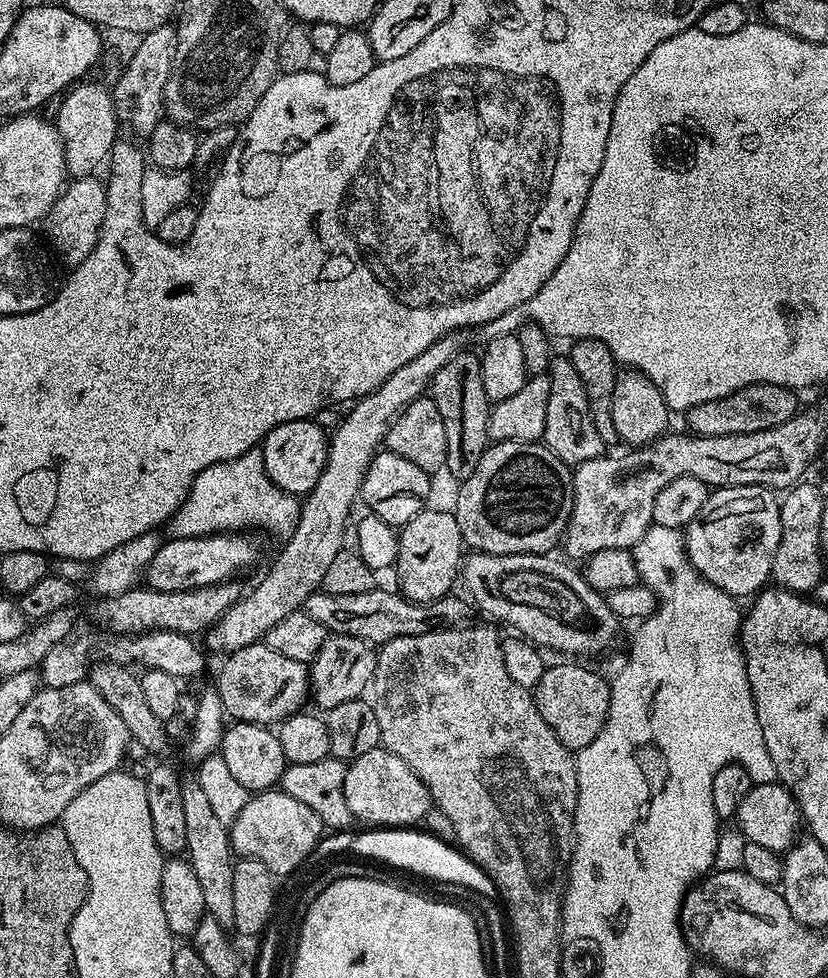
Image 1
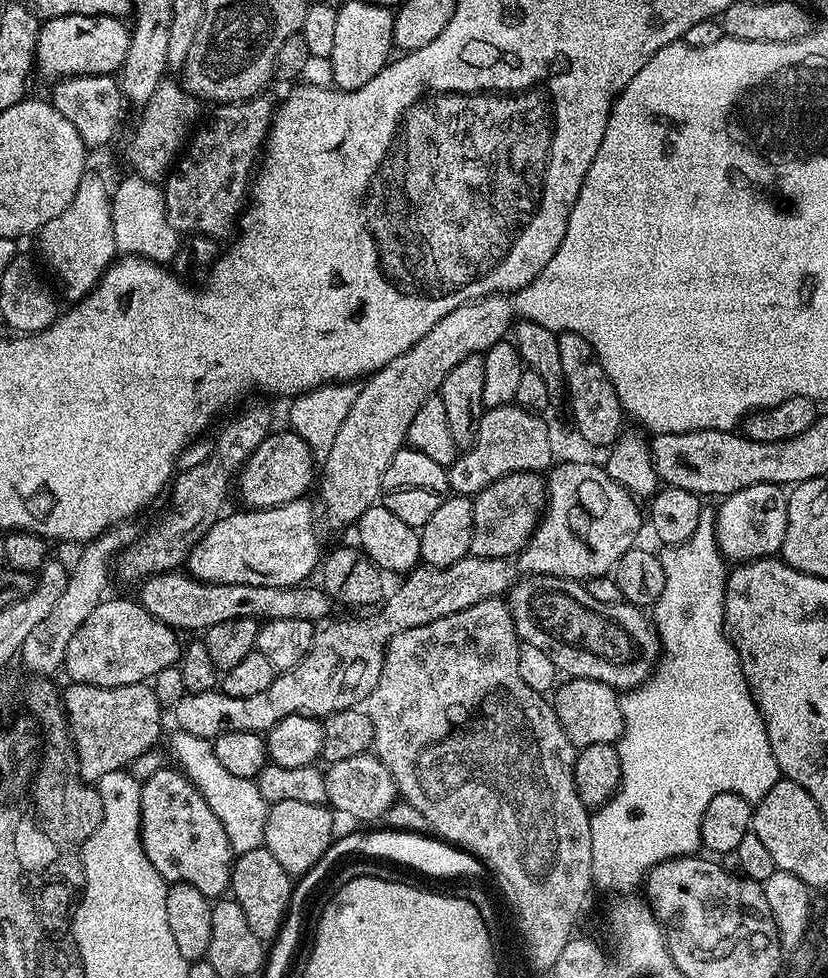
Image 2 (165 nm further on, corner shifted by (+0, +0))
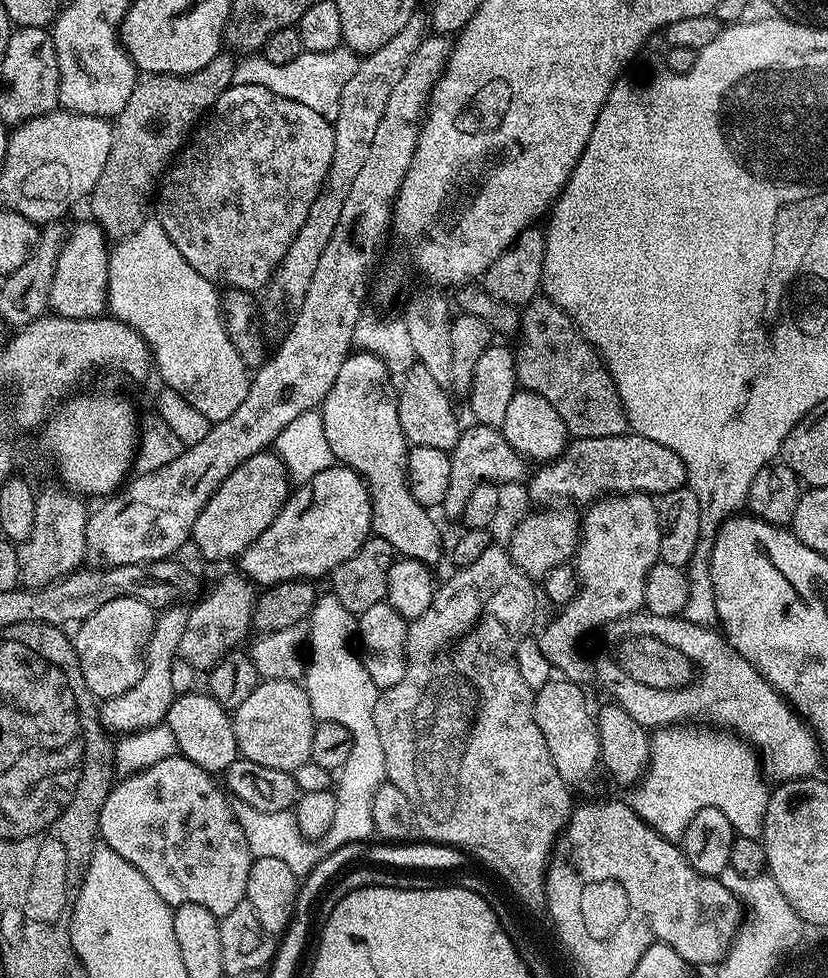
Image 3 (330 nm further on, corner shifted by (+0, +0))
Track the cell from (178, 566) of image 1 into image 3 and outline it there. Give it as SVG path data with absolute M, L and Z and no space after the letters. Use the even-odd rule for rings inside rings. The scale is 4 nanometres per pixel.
M333 466L301 483L289 495L278 518L238 558L238 568L256 586L271 586L293 580L316 582L319 576L327 577L335 568L342 566L346 558L354 558L358 550L368 541L372 532L372 502L366 481L352 468Z

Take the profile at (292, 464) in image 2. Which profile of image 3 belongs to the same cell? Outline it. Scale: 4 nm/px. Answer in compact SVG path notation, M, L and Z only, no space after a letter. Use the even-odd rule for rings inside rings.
M265 450L246 458L214 490L210 502L202 506L198 522L194 522L191 543L208 560L232 560L244 553L246 546L278 518L290 495L290 477L275 451Z

